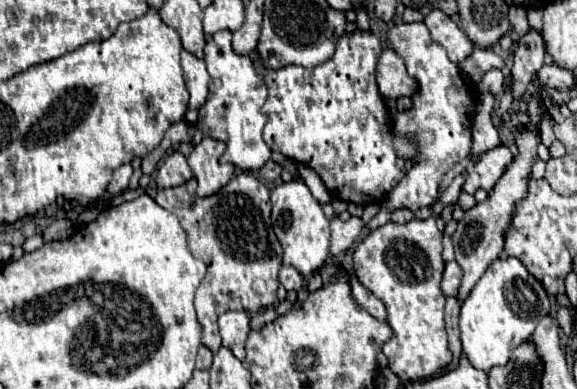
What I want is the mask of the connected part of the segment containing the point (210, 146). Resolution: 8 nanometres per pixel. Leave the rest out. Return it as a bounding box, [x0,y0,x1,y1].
[187,137,235,197]

